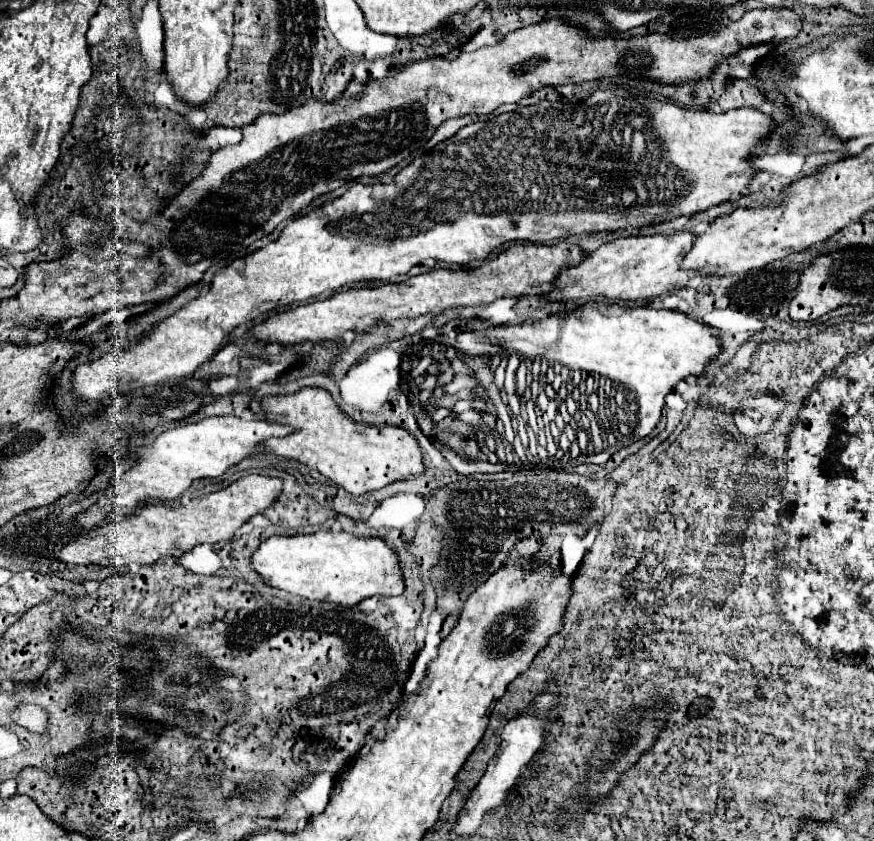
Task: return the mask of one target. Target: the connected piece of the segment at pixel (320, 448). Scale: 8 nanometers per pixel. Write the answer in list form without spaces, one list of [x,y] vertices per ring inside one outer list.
[[[307,386],[295,394],[265,396],[261,400],[261,412],[255,412],[255,416],[293,428],[285,438],[265,440],[263,450],[307,464],[355,496],[383,488],[403,476],[423,472],[421,450],[407,430],[395,426],[377,430],[355,422],[337,408],[327,390]]]

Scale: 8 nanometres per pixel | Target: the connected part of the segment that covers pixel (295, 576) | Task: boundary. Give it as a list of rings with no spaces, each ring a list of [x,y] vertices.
[[[315,532],[315,534],[295,534],[295,536],[269,536],[251,554],[251,566],[261,576],[261,580],[281,592],[289,592],[313,602],[327,602],[333,606],[353,606],[371,596],[399,596],[403,592],[403,578],[397,554],[379,538],[355,538],[345,532]]]

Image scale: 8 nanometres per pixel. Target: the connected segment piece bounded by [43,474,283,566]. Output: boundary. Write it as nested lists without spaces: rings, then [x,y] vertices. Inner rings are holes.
[[[249,474],[233,484],[205,494],[201,498],[193,498],[187,506],[169,506],[169,504],[151,504],[141,508],[139,514],[129,516],[121,522],[113,522],[101,528],[91,530],[89,534],[71,538],[63,550],[43,554],[69,562],[69,564],[103,564],[103,566],[127,566],[127,564],[153,564],[159,556],[175,556],[179,558],[183,552],[191,550],[197,544],[215,544],[227,542],[235,536],[235,532],[257,512],[267,510],[277,496],[281,494],[281,478]]]

